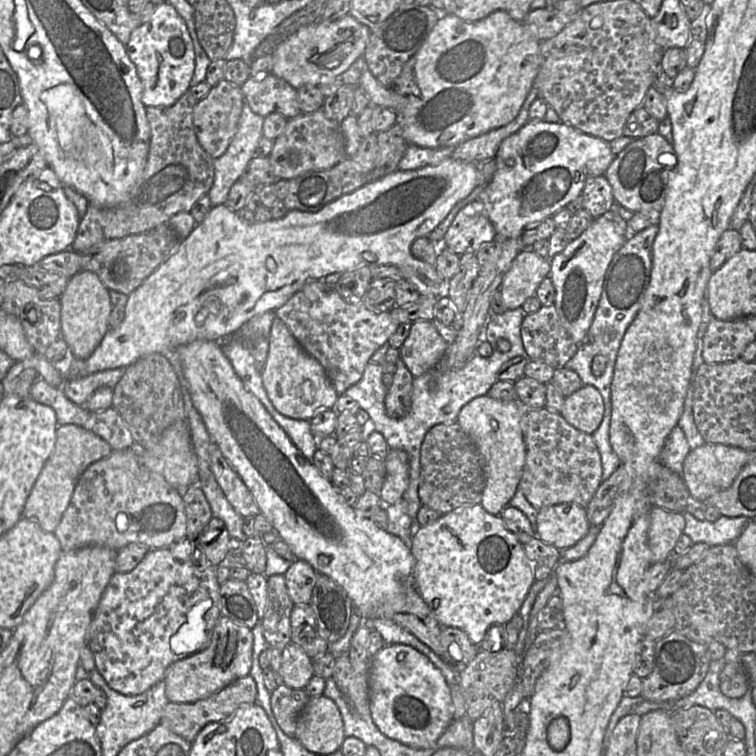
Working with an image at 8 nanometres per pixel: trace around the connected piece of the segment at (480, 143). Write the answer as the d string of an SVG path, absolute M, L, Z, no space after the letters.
M532 87L515 119L505 126L462 142L454 148L452 158L465 162L476 160L489 161L493 159L501 142L510 135L518 132L530 120L530 105L537 97L537 89Z

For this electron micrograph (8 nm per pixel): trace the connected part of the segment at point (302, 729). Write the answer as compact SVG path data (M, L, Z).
M324 695L311 697L298 717L295 738L315 754L341 749L344 725L334 701Z

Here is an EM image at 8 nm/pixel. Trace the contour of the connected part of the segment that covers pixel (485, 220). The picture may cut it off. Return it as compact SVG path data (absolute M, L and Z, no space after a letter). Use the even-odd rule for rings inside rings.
M475 200L457 213L443 238L442 246L461 256L467 252L477 252L482 245L494 241L496 236L483 201Z

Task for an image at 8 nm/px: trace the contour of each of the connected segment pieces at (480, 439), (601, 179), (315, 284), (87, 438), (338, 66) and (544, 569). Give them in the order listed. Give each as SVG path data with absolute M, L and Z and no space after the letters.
M488 395L467 403L459 412L457 423L469 434L482 457L485 487L481 505L492 515L500 515L509 506L522 476L526 458L526 443L522 429L524 407L517 401L500 401Z
M605 175L587 178L581 195L583 208L594 219L605 215L616 203Z
M324 280L308 282L274 313L275 317L281 319L287 325L299 344L323 366L338 395L345 394L349 387L361 379L371 356L388 342L391 335L401 324L392 317L390 311L375 312L369 309L362 300L349 302L340 296L335 289L326 289Z
M76 424L59 425L53 452L47 459L26 500L23 517L34 519L44 531L53 532L69 506L76 483L92 463L107 457L112 448L100 436Z
M350 13L335 21L320 19L302 26L280 42L272 52L271 73L295 89L305 85L318 86L331 82L364 55L371 33L367 26L358 22Z
M537 536L523 544L523 548L528 561L532 564L535 580L547 580L561 561L561 551Z

